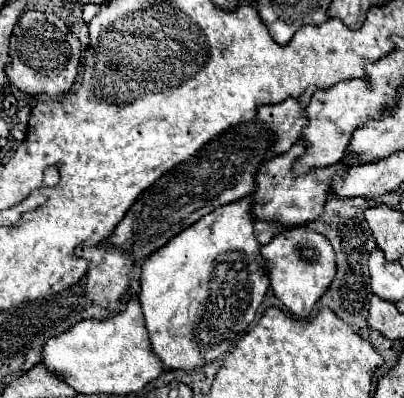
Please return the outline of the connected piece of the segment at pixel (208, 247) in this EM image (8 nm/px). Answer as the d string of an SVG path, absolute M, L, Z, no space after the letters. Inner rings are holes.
M240 199L230 207L218 207L214 215L206 215L206 219L194 223L194 227L186 227L186 231L170 239L170 243L154 251L154 255L144 261L140 277L142 291L138 299L144 311L146 329L150 333L152 351L160 357L166 371L196 369L212 363L214 359L232 351L254 321L256 309L268 291L268 279L266 263L260 255L260 243L256 241L254 245L252 231L250 199Z

